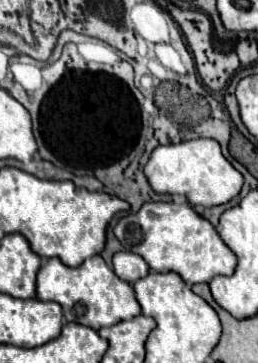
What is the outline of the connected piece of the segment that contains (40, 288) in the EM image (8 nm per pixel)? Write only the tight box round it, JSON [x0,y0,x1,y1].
[36,255,140,331]

